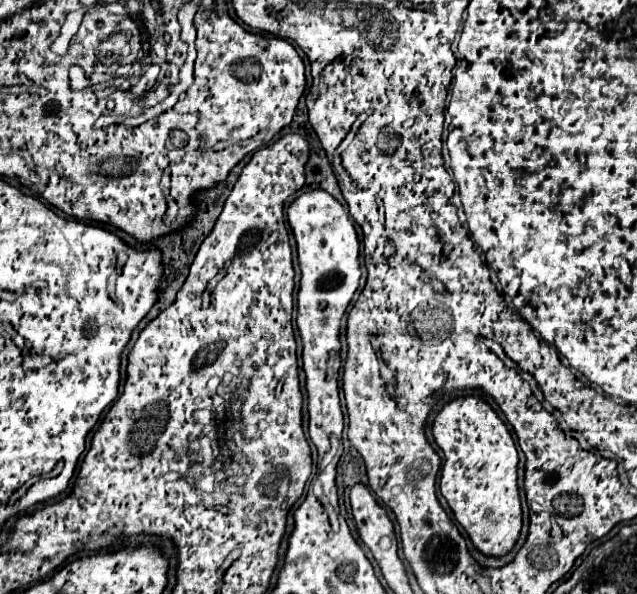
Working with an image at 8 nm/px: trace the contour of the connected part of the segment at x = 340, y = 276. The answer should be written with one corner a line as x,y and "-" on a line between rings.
322,188
308,190
288,206
288,224
292,228
298,264
302,270
298,288
298,330
302,338
302,362
306,372
310,440
318,448
320,458
332,448
332,438
342,436
342,410
338,400
338,370
340,370
340,320
358,288
358,234
348,208

